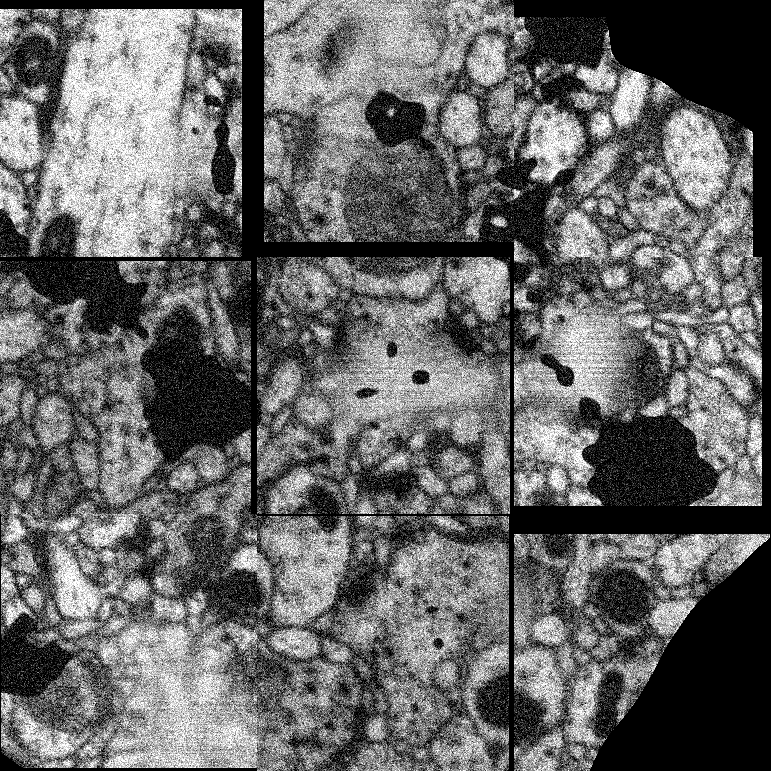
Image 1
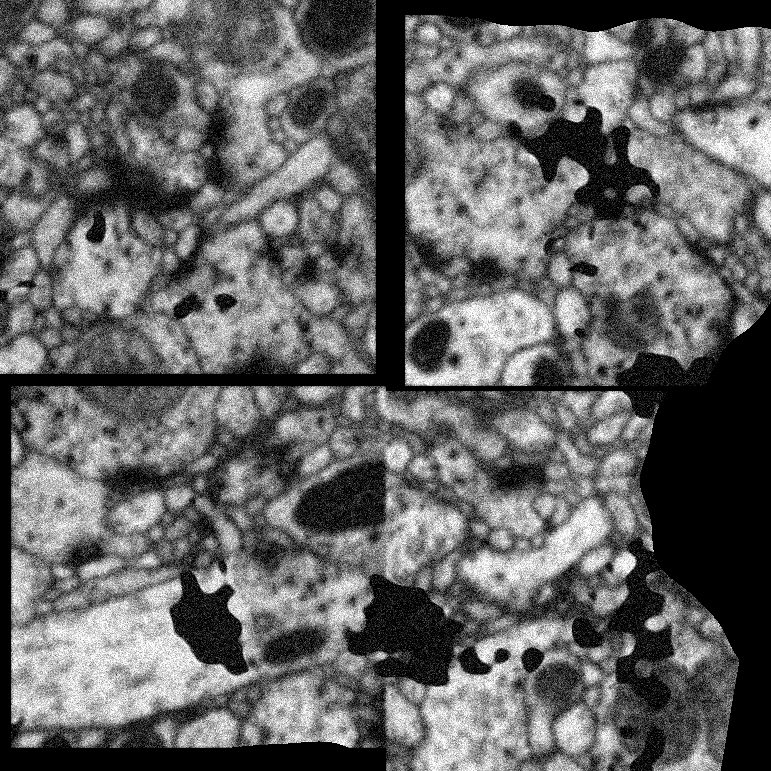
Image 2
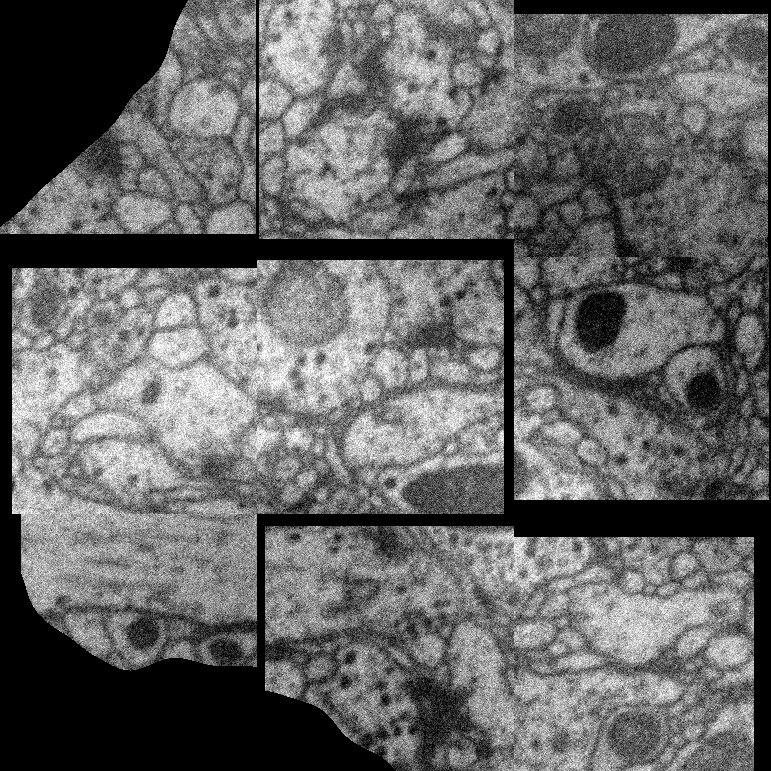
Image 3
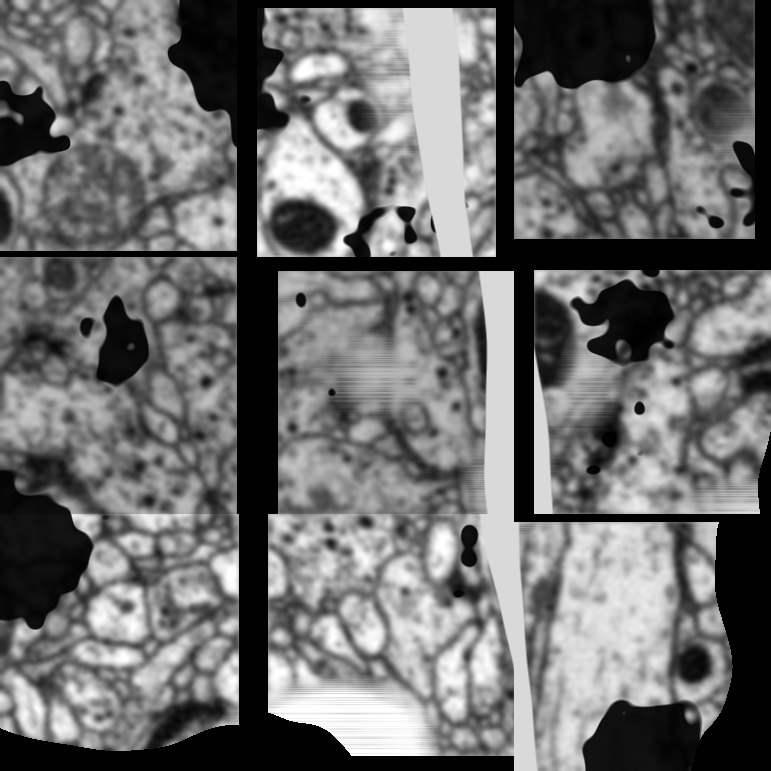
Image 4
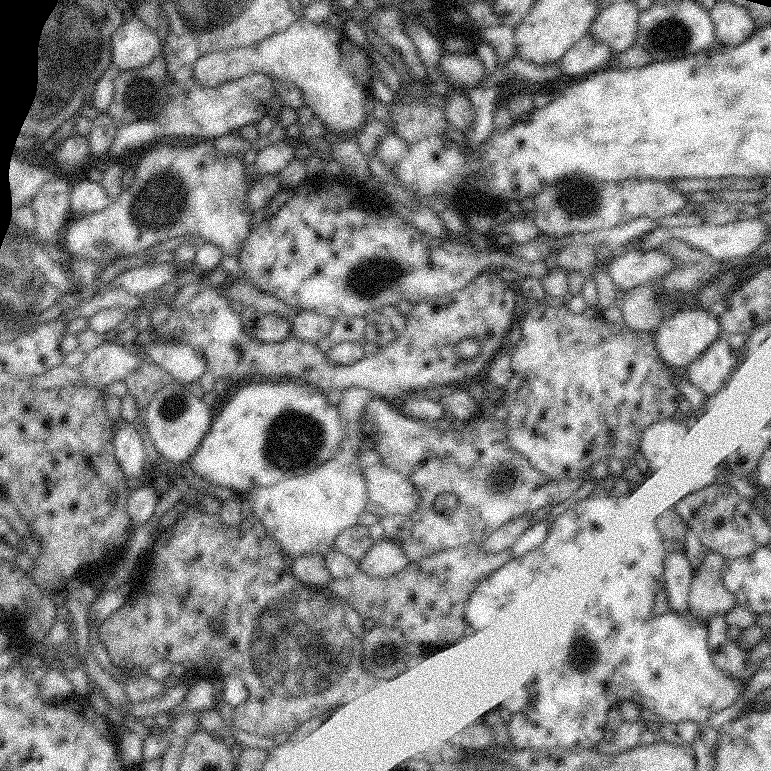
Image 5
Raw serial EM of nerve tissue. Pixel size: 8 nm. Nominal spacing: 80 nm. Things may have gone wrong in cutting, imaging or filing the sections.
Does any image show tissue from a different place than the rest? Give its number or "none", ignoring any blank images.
none

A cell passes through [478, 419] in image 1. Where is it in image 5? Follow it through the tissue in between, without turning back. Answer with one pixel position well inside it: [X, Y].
[387, 559]

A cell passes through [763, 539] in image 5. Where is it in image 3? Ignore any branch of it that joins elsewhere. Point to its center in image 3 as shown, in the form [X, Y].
[216, 165]

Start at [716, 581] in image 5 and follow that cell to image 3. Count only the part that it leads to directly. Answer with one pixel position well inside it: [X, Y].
[268, 98]

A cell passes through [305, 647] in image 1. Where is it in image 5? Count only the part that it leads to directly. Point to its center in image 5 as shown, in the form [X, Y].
[129, 445]

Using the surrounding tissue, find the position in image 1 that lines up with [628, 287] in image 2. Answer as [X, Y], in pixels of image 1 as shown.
[284, 703]

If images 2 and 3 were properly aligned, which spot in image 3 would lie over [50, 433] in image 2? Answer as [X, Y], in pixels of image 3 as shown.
[226, 345]

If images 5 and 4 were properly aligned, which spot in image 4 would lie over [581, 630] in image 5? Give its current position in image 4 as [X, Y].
[102, 448]

